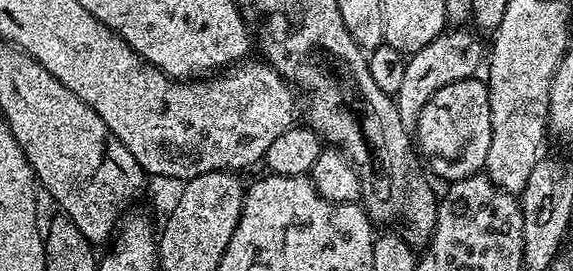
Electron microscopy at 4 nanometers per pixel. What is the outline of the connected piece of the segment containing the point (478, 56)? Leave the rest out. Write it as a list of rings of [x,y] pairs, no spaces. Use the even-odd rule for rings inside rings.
[[[453,27],[438,35],[427,47],[418,53],[412,54],[407,60],[407,72],[403,75],[403,84],[395,94],[399,119],[403,119],[405,126],[416,126],[419,111],[439,91],[439,87],[447,87],[447,83],[462,81],[474,76],[477,68],[482,68],[487,57],[487,49],[481,46],[481,41],[476,37],[476,32],[468,33],[465,27]]]

